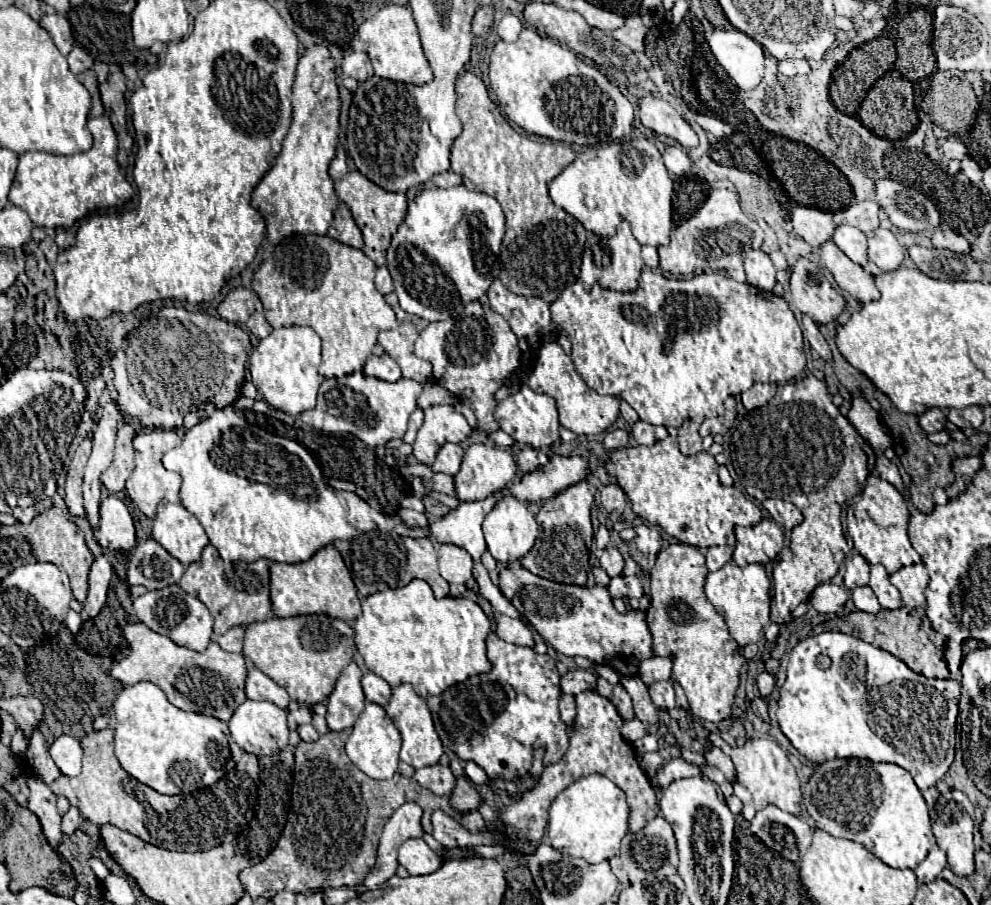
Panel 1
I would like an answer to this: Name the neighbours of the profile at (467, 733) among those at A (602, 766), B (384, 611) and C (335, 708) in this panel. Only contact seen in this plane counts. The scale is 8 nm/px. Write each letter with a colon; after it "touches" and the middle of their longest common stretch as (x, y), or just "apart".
A: touches (564, 752)
B: touches (476, 674)
C: apart

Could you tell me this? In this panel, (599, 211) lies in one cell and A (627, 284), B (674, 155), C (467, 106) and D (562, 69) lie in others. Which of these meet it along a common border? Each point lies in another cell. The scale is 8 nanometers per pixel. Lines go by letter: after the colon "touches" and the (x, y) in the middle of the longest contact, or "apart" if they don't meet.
A: touches (615, 232)
B: touches (666, 167)
C: touches (555, 177)
D: touches (605, 142)

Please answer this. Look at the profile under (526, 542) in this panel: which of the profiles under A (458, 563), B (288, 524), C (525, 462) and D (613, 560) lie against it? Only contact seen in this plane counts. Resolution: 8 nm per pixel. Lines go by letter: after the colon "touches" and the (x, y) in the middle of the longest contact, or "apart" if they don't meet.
A: apart
B: touches (493, 509)
C: apart
D: apart

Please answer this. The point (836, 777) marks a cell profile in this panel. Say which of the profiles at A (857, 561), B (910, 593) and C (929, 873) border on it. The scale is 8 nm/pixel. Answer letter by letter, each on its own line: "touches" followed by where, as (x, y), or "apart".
A: apart
B: apart
C: touches (925, 857)

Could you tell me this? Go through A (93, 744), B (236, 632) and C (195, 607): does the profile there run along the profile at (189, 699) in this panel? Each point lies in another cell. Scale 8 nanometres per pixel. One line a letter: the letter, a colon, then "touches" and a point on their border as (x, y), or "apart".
A: apart
B: touches (225, 649)
C: touches (170, 637)

